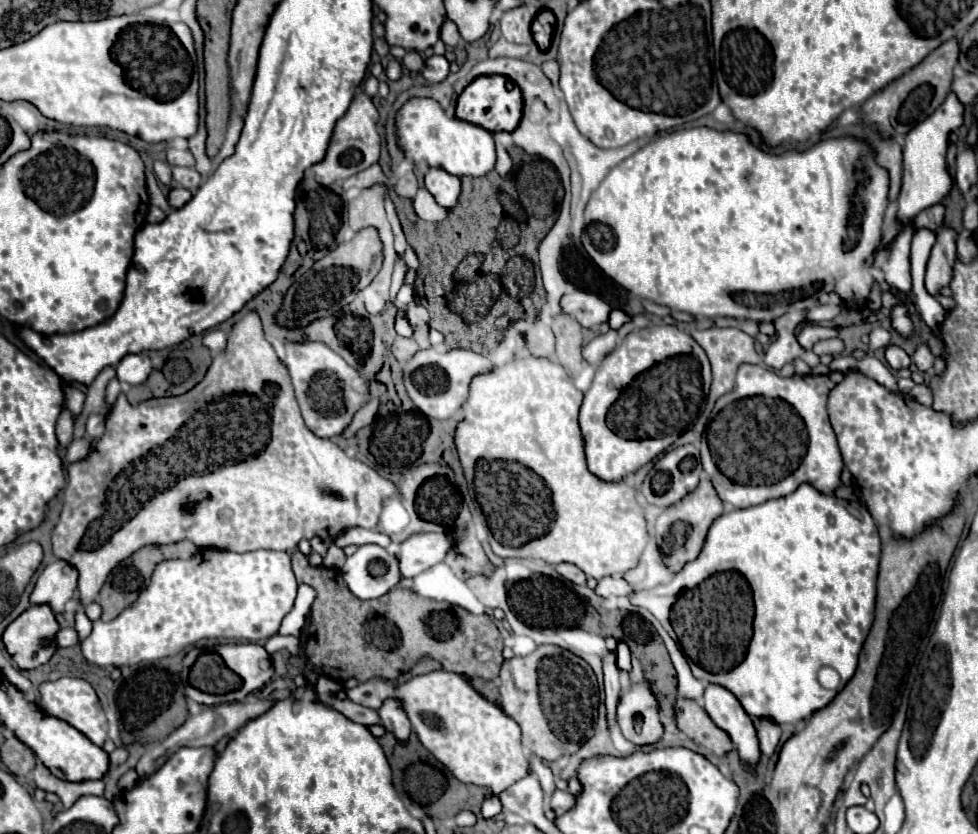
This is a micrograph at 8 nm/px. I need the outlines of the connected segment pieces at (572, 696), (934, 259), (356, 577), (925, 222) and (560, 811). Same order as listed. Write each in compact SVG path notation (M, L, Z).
M543 644L529 656L507 660L499 680L503 710L519 724L523 746L539 758L553 762L565 754L573 754L593 734L599 686L591 666L573 652Z
M941 226L937 232L937 242L931 250L929 262L927 262L927 276L925 276L925 286L929 294L939 294L941 286L947 286L951 280L951 270L955 264L955 240L957 232L949 226Z
M377 544L359 546L357 552L345 560L341 574L359 600L381 598L401 580L397 556Z
M935 204L923 212L917 214L915 218L915 228L929 228L929 230L937 230L943 224L943 216L945 216L945 208L941 204Z
M555 790L549 806L557 816L563 816L567 810L571 810L571 806L575 806L575 796L569 792L563 792L563 790Z

